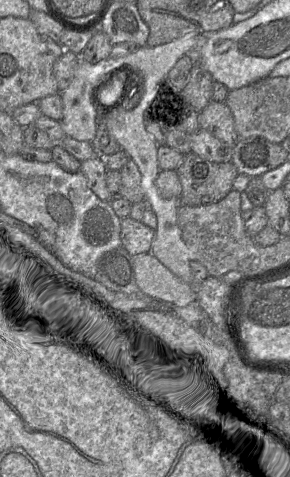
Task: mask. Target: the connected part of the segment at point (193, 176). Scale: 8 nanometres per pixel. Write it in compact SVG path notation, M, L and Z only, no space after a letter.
M193 153L184 155L176 172L182 186L180 206L202 206L222 200L238 175L232 161L212 162Z

